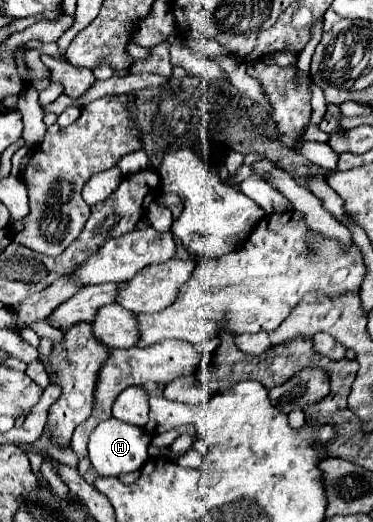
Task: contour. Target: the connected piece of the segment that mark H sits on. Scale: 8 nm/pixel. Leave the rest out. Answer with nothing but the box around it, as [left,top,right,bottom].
[89,417,151,477]

